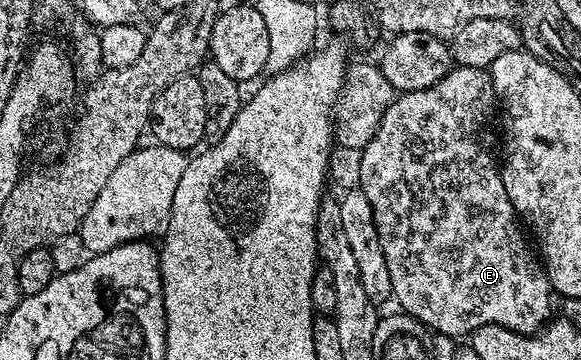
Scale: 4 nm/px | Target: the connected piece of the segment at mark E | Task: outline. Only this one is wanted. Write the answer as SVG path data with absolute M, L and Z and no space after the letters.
M454 66L450 68L446 76L439 78L431 86L427 86L427 90L403 92L393 99L387 106L371 142L367 142L367 146L360 149L359 152L361 165L357 168L358 181L356 180L356 183L361 192L367 194L367 202L371 202L371 210L375 214L379 246L383 246L383 258L387 258L387 270L391 273L392 299L401 303L400 311L402 313L421 321L426 329L434 328L434 333L450 338L468 337L477 328L488 324L498 324L504 328L526 334L536 333L550 319L549 307L552 306L553 300L555 301L555 293L549 284L549 277L545 274L542 261L534 253L533 257L529 253L528 246L525 245L526 233L523 231L519 217L504 190L498 161L493 158L493 136L487 131L493 106L495 107L495 97L488 71L483 68Z

